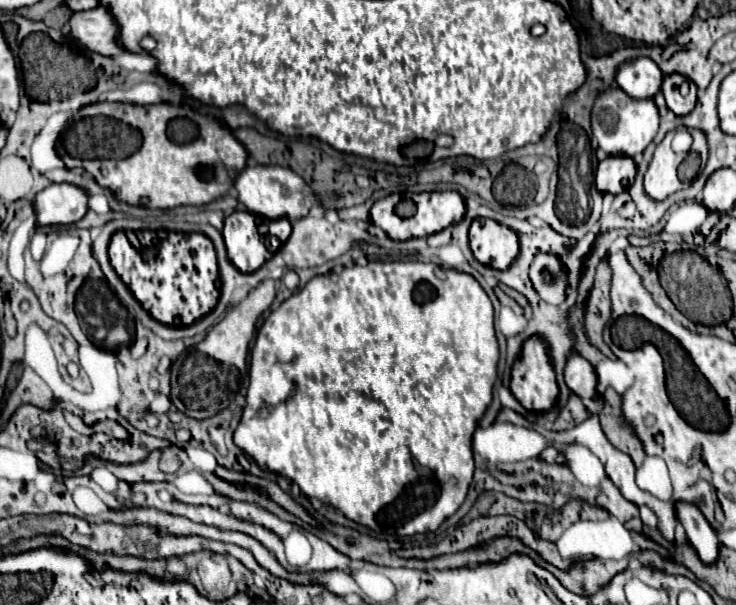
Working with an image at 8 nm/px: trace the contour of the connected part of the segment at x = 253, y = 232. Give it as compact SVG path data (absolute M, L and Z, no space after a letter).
M234 211L224 219L222 236L226 241L227 255L242 273L256 271L272 257L258 225L260 219L248 211Z

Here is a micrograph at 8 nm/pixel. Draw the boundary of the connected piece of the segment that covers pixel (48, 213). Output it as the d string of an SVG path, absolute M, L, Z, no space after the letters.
M50 185L32 199L38 225L72 225L88 211L88 195L74 185Z

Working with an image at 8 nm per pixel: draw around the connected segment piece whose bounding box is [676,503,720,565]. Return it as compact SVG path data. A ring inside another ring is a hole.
M676 503L676 511L680 517L680 523L686 529L690 545L696 549L698 557L704 565L714 565L718 561L720 541L710 523L704 519L704 515L694 507L692 503Z

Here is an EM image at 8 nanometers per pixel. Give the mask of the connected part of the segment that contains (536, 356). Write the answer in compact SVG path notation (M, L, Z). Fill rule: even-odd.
M530 337L524 343L522 353L512 367L510 391L516 401L532 413L542 413L556 405L558 383L546 343L540 337Z

